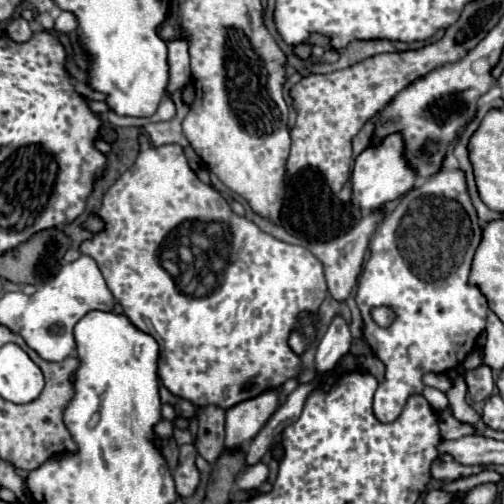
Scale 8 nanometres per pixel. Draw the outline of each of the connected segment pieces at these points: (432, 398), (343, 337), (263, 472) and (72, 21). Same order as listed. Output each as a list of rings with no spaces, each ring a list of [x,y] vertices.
[[[424,387],[422,395],[424,395],[424,397],[426,397],[426,401],[432,405],[432,409],[434,409],[434,411],[440,411],[440,409],[444,409],[444,407],[448,405],[448,399],[446,399],[446,395],[444,395],[440,389]]]
[[[336,315],[332,319],[332,323],[328,325],[328,331],[324,333],[318,351],[316,351],[316,371],[324,373],[324,371],[332,371],[336,367],[336,363],[340,361],[342,355],[348,353],[350,349],[350,329],[348,323],[344,321],[342,315]]]
[[[264,463],[246,467],[242,471],[242,489],[258,489],[268,477],[268,467]]]
[[[62,11],[60,17],[56,19],[54,29],[60,31],[60,33],[70,33],[70,31],[76,29],[76,25],[78,25],[78,23],[76,23],[76,17],[74,17],[72,13],[68,13],[68,11]]]

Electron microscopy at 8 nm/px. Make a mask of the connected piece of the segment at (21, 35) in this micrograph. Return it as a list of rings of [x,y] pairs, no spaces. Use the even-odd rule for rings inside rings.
[[[22,17],[12,19],[10,25],[6,27],[6,33],[8,33],[8,37],[10,37],[12,41],[16,41],[16,43],[24,43],[24,41],[28,41],[28,39],[32,37],[32,29],[30,29],[28,21],[22,19]]]

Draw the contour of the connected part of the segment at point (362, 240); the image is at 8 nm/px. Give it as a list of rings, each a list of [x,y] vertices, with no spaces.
[[[368,213],[366,217],[362,217],[348,233],[340,235],[338,239],[332,239],[332,241],[324,241],[324,243],[310,243],[308,249],[324,263],[324,271],[326,271],[326,281],[328,281],[328,291],[332,295],[334,301],[346,301],[348,295],[352,293],[352,287],[356,285],[356,279],[358,279],[358,273],[362,269],[362,263],[364,263],[364,253],[366,253],[366,247],[368,247],[368,241],[372,237],[372,233],[376,231],[376,227],[380,225],[380,221],[384,219],[382,213]]]

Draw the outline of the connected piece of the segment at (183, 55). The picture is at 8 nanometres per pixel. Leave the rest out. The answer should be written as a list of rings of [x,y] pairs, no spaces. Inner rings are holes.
[[[184,39],[168,43],[168,63],[170,63],[170,79],[166,87],[166,97],[170,97],[174,91],[182,89],[190,81],[190,55],[188,43]]]

